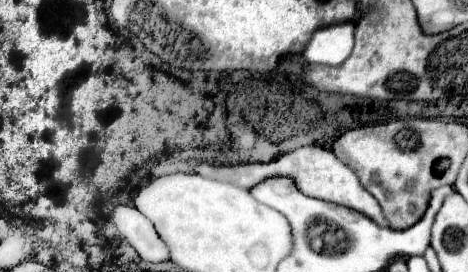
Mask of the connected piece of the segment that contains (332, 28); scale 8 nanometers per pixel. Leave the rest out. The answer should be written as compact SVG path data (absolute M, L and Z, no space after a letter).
M336 23L316 29L302 51L308 63L320 65L342 65L354 47L355 23Z

